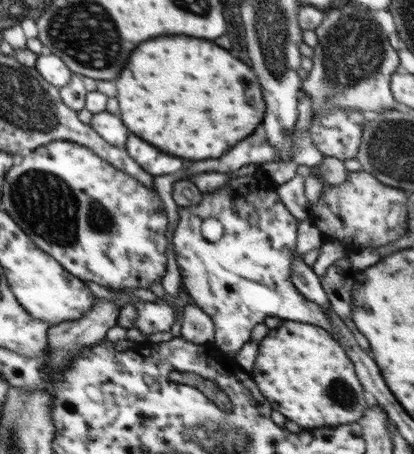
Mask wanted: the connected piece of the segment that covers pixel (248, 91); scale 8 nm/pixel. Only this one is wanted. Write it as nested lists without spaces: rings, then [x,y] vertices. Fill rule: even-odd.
[[[181,35],[157,37],[141,43],[119,75],[117,91],[121,119],[131,133],[169,155],[193,161],[221,157],[235,143],[249,137],[265,115],[259,79],[243,61],[235,59],[227,49],[213,41]]]

